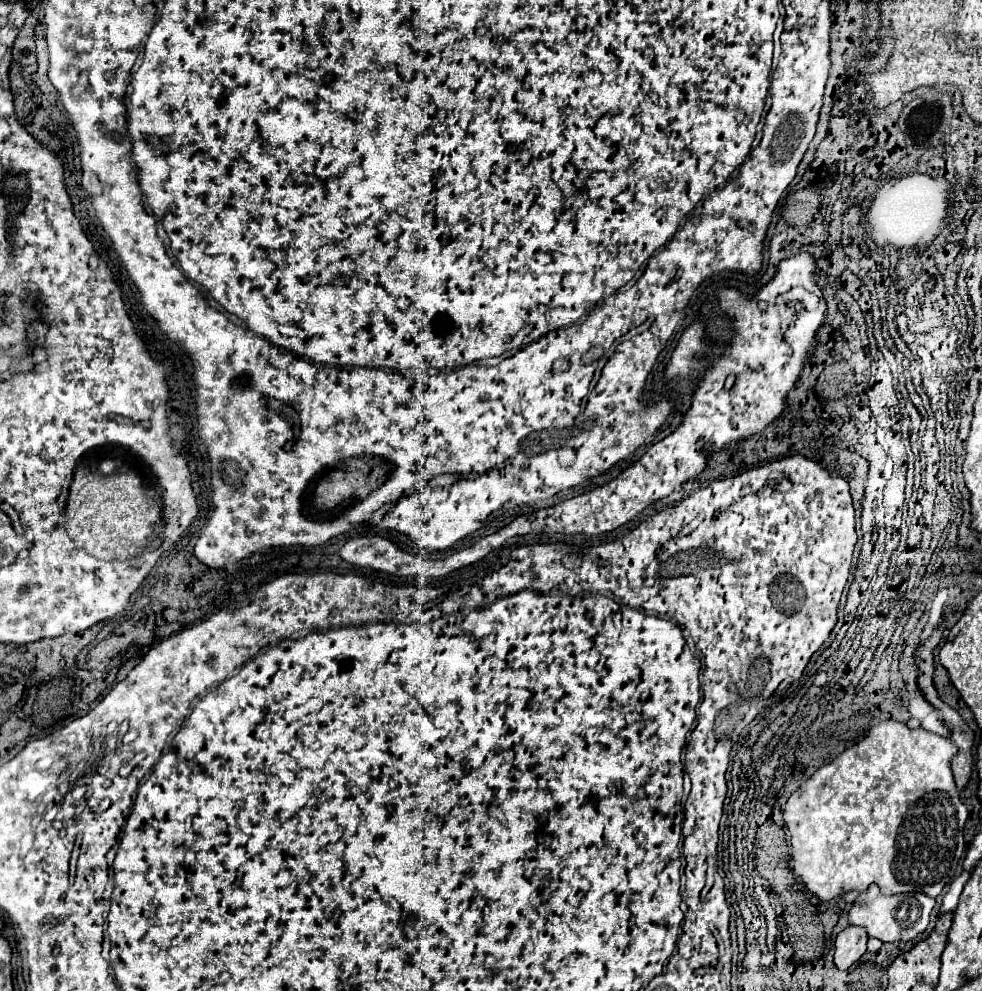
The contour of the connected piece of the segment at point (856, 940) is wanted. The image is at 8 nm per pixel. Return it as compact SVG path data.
M849 925L835 939L835 965L837 969L849 969L867 949L867 933L863 929Z

